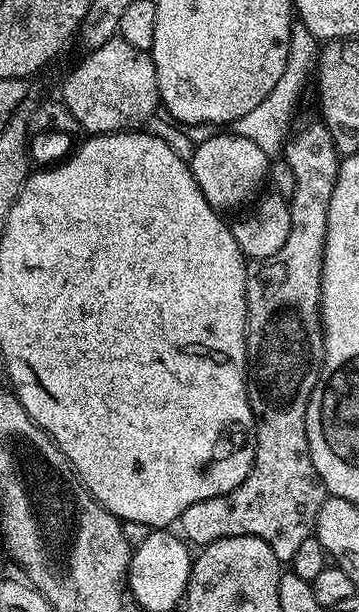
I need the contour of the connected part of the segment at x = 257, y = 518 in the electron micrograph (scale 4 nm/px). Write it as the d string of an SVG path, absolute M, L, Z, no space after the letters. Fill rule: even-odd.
M317 123L314 127L308 127L304 132L295 135L289 140L285 148L284 155L290 169L294 169L294 193L290 197L288 208L290 209L290 237L286 237L286 245L274 253L274 257L258 259L247 264L248 276L246 277L246 309L248 310L248 400L252 416L256 422L256 456L252 462L250 473L238 489L234 489L225 495L210 497L206 501L198 501L198 505L190 505L186 513L182 513L178 520L178 531L189 544L203 549L208 544L225 539L226 537L258 537L274 549L274 553L281 561L291 561L295 551L302 546L302 541L313 538L316 529L316 518L322 509L326 498L326 488L324 482L318 477L314 469L314 461L310 457L310 445L306 437L306 409L312 396L314 385L320 379L320 367L324 364L324 327L320 321L320 278L322 277L322 265L324 264L324 245L326 243L326 221L328 220L328 210L330 209L330 193L334 191L336 175L340 171L341 156L336 154L336 146L330 137L327 127Z

